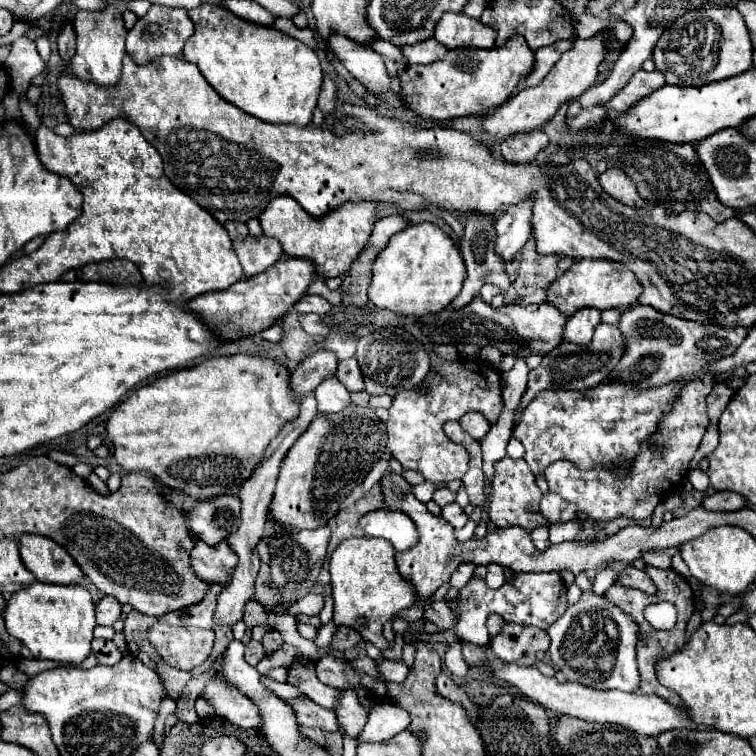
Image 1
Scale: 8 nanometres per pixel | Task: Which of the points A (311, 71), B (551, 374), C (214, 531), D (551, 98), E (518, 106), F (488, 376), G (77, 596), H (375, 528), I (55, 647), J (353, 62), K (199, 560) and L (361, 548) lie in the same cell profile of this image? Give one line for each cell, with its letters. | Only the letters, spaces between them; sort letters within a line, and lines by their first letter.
A
B
C
D E
F
G I
H
J
K
L

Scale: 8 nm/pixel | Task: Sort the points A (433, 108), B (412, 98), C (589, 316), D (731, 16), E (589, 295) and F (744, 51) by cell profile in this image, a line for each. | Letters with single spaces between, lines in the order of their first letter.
A B
C
D F
E

